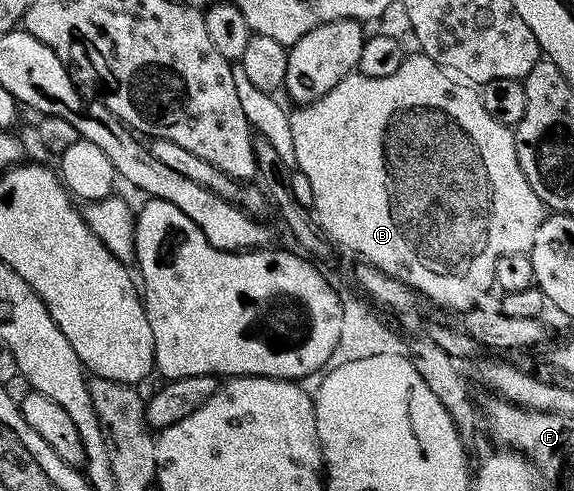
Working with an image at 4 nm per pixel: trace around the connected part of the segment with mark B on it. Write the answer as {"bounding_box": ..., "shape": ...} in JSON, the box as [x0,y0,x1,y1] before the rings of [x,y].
{"bounding_box":[290,55,548,314],"shape":[[[407,55],[400,70],[396,70],[396,74],[388,74],[388,78],[368,78],[361,74],[344,77],[332,91],[319,100],[295,107],[290,112],[290,125],[292,146],[296,146],[296,168],[308,176],[309,185],[312,186],[312,212],[316,217],[317,227],[339,249],[347,248],[348,251],[355,252],[370,267],[379,268],[384,274],[404,282],[419,297],[427,296],[432,303],[439,304],[442,308],[451,308],[455,314],[475,307],[481,301],[478,299],[489,288],[495,287],[494,271],[501,256],[513,252],[529,253],[536,238],[536,230],[540,230],[548,215],[546,205],[540,202],[540,198],[536,198],[536,190],[528,186],[528,178],[524,178],[524,170],[520,170],[520,162],[516,162],[513,131],[484,110],[477,87],[451,78],[427,56]]]}

